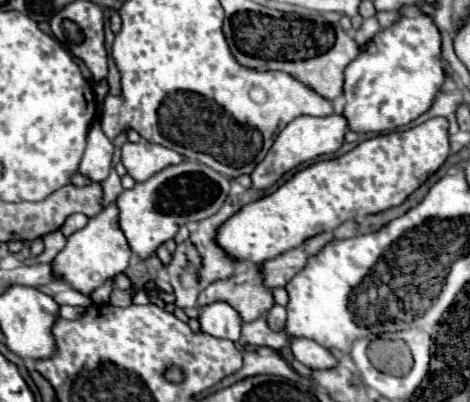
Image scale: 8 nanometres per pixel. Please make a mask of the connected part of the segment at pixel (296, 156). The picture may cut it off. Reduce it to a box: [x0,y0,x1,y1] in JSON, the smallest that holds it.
[251,114,347,188]

